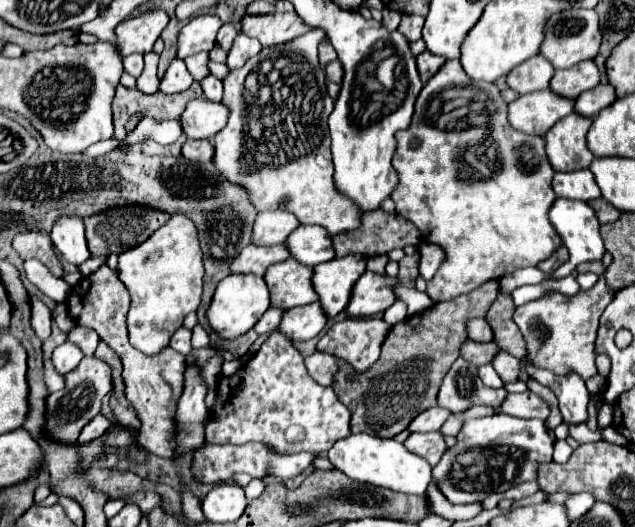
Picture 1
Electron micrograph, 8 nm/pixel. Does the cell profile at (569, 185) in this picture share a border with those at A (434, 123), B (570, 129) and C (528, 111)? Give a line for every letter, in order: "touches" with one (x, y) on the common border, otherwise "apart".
A: touches (552, 186)
B: touches (571, 170)
C: apart

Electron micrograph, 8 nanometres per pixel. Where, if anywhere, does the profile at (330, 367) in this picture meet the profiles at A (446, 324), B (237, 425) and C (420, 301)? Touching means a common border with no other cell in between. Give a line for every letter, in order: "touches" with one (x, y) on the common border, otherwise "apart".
A: touches (337, 372)
B: touches (313, 378)
C: apart

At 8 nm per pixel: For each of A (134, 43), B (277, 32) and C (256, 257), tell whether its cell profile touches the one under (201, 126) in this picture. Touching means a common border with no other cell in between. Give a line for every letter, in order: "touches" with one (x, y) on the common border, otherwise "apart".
A: apart
B: apart
C: apart

